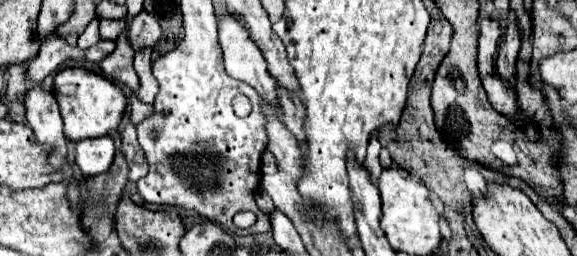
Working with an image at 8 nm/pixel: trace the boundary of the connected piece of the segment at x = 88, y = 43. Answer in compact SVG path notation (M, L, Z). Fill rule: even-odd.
M93 19L85 31L79 36L77 46L81 49L87 49L95 45L100 40L99 20Z

